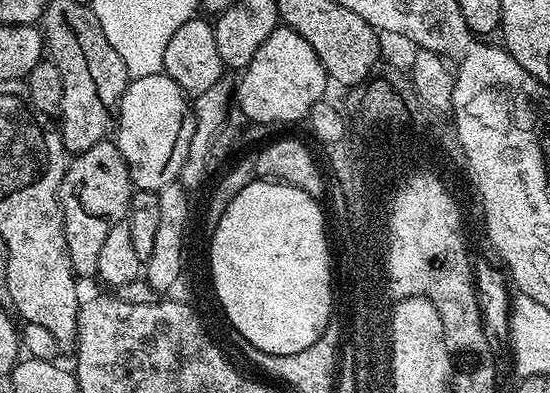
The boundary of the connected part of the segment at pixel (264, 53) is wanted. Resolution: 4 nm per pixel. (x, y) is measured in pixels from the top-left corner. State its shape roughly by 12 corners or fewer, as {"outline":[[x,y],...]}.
{"outline":[[277,27],[243,70],[240,109],[299,122],[329,86],[314,47]]}

